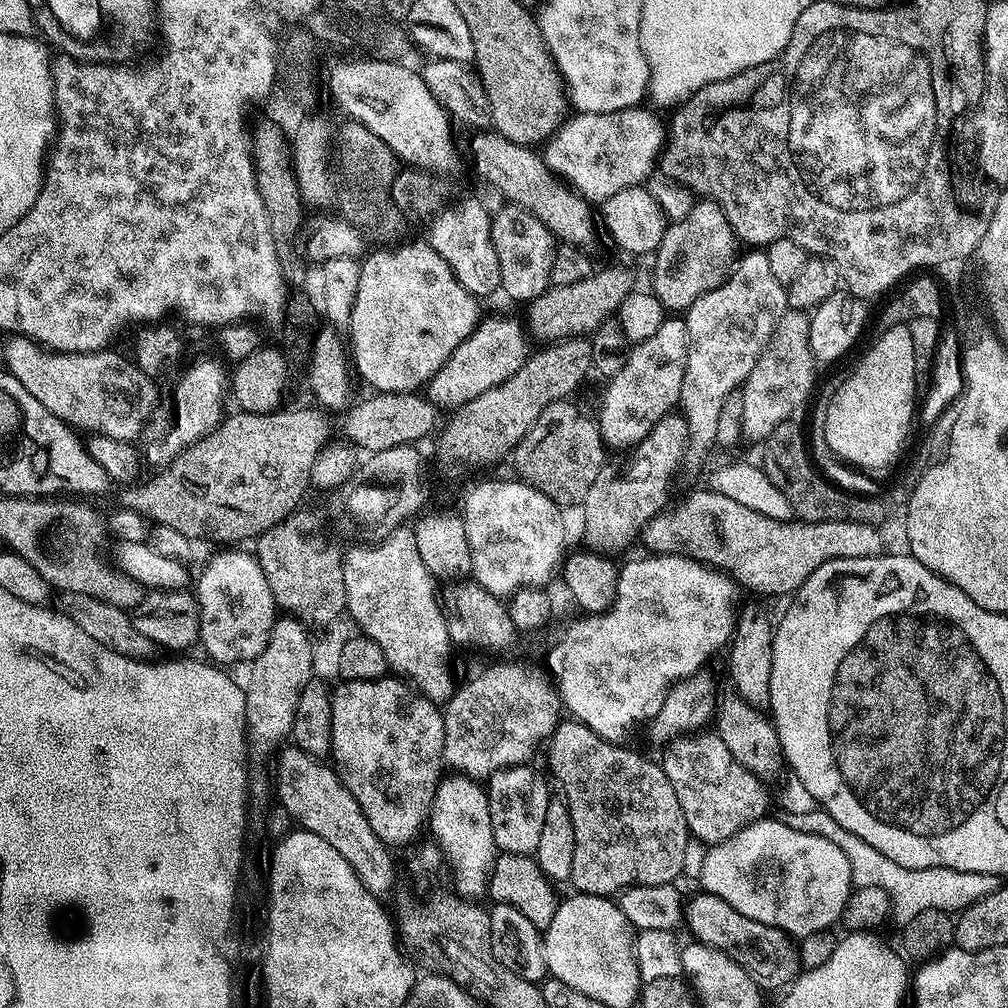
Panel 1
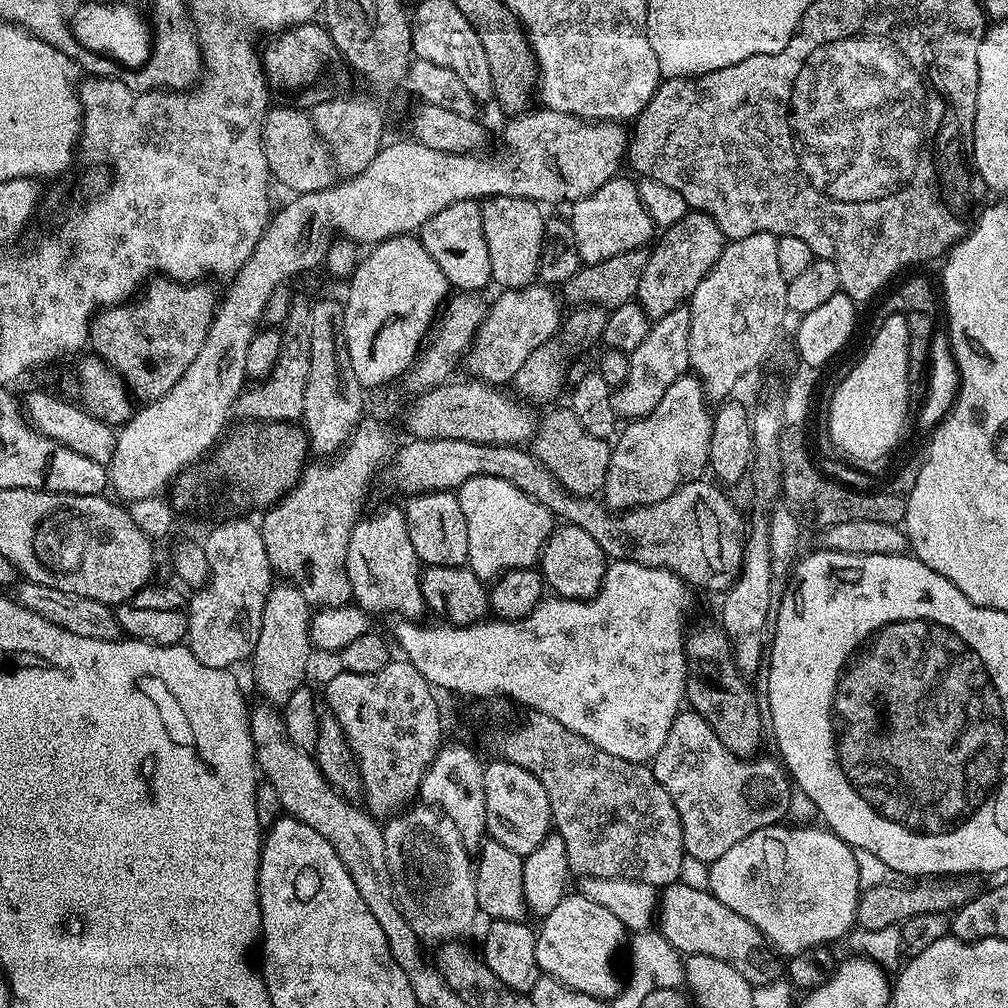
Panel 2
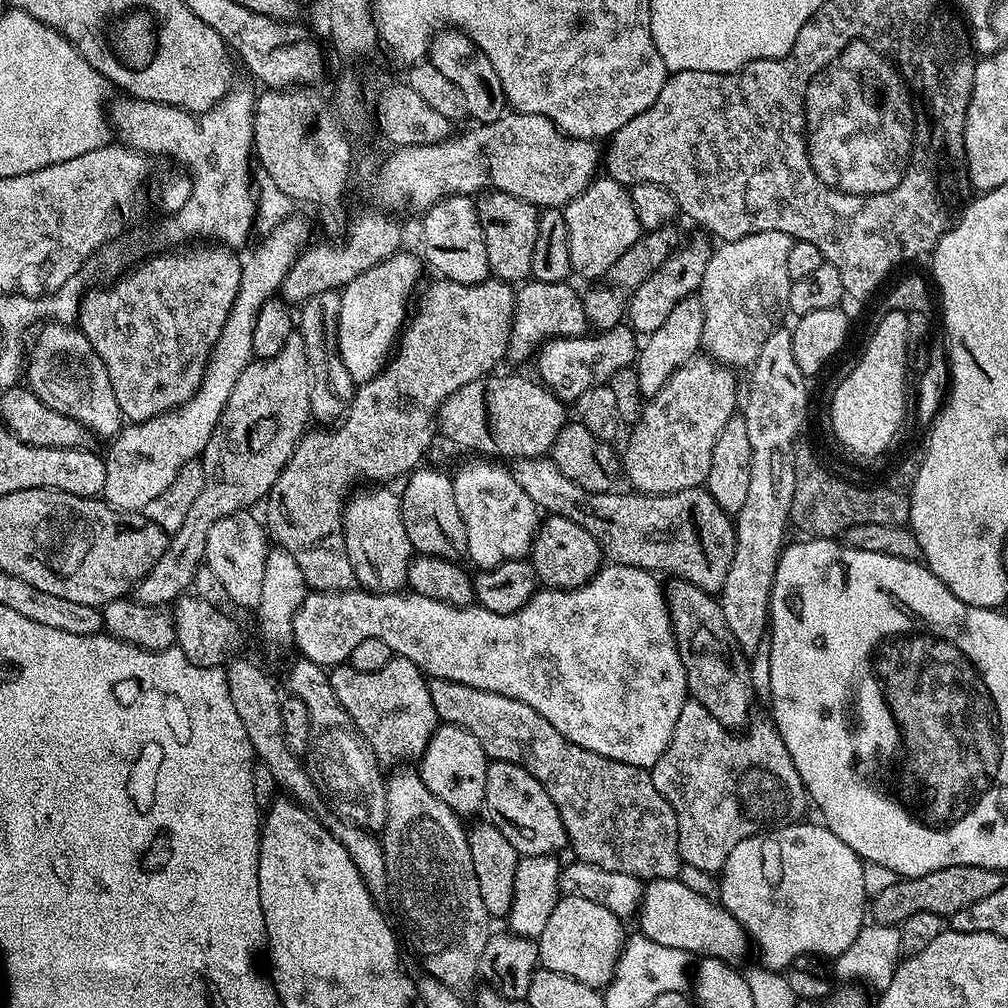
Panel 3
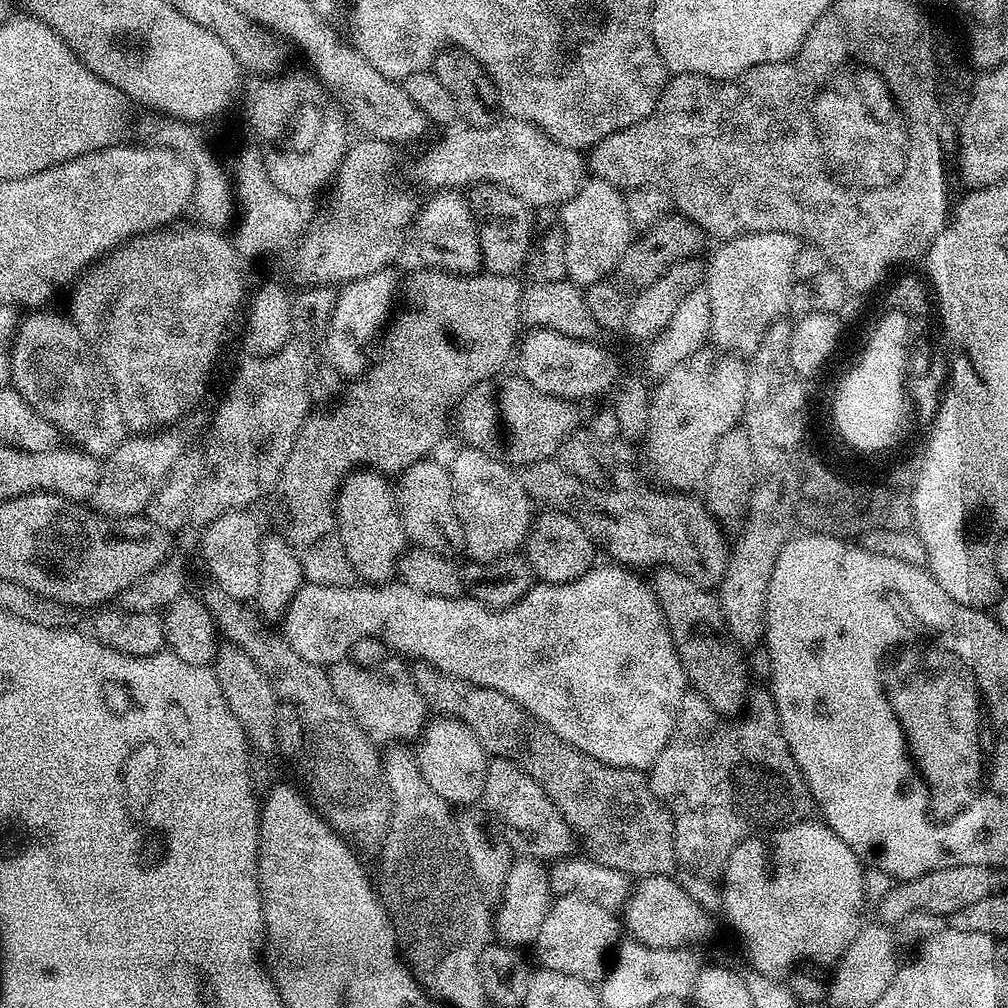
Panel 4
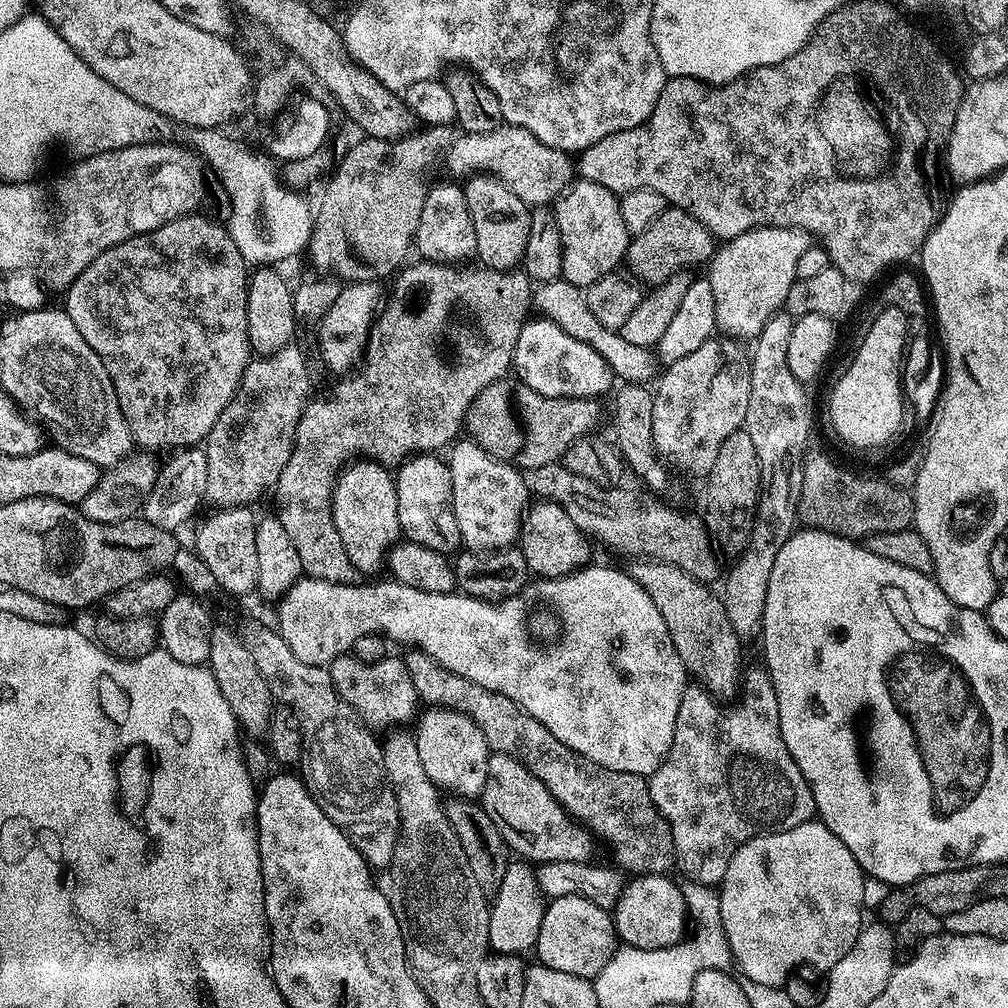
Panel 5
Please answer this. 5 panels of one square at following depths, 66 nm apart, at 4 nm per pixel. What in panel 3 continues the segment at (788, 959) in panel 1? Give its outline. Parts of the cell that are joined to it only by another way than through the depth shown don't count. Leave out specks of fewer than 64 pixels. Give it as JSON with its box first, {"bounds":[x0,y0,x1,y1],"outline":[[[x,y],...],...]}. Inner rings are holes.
{"bounds":[639,878,750,966],"outline":[[[678,878],[675,880],[650,880],[643,885],[643,900],[640,903],[639,931],[646,938],[674,950],[683,950],[697,957],[713,956],[733,966],[748,956],[750,937],[744,927],[734,919],[723,904],[715,899],[690,890]]]}

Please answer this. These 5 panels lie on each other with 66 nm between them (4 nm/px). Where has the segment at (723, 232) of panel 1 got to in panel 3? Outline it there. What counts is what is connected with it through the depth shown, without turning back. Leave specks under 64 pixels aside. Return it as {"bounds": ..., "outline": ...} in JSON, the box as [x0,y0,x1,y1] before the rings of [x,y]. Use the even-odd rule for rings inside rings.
{"bounds":[626,235,714,334],"outline":[[[699,235],[690,237],[681,248],[679,245],[673,250],[662,262],[662,266],[655,268],[650,278],[646,278],[646,282],[642,282],[629,295],[632,297],[626,300],[626,320],[633,332],[647,334],[658,330],[658,326],[666,322],[670,310],[674,310],[674,306],[678,306],[680,300],[699,293],[702,274],[706,274],[706,266],[714,251],[713,245],[708,245],[709,237]]]}

